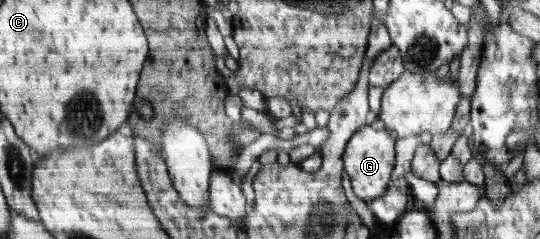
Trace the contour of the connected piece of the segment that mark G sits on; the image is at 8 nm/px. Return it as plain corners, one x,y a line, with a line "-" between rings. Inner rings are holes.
366,124
360,127
346,144
345,151
345,169
350,181
354,194
367,203
384,196
384,191
390,181
390,173
394,167
394,139
392,132
384,131
384,127
370,127

